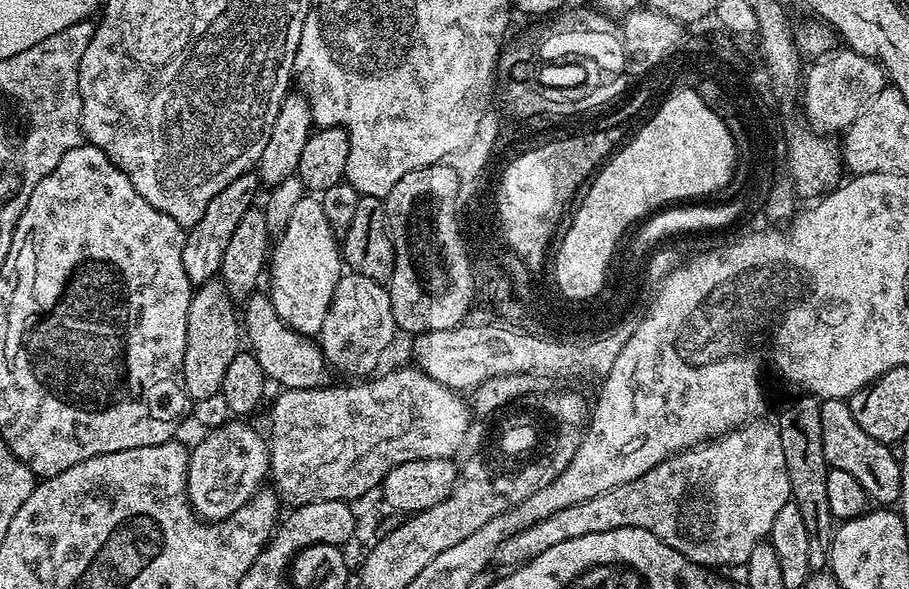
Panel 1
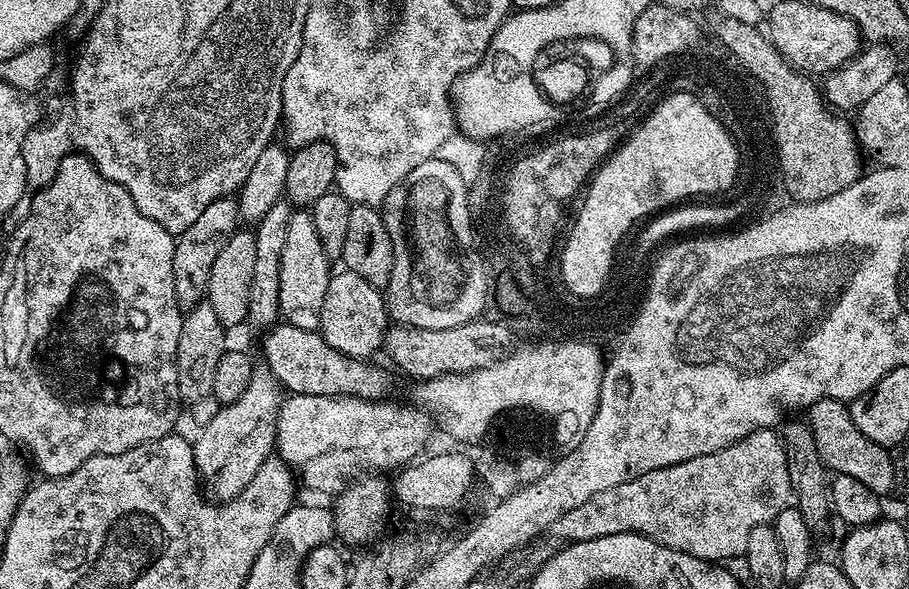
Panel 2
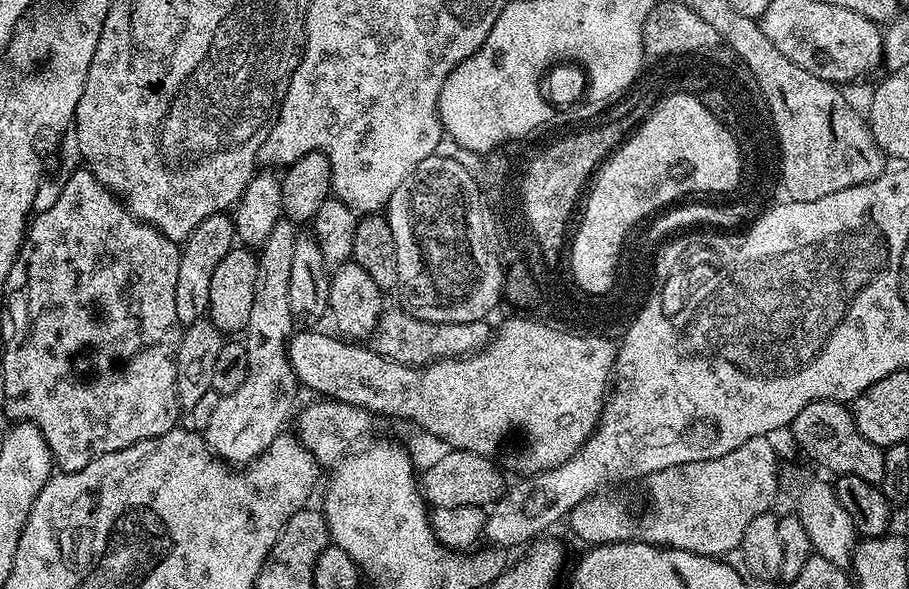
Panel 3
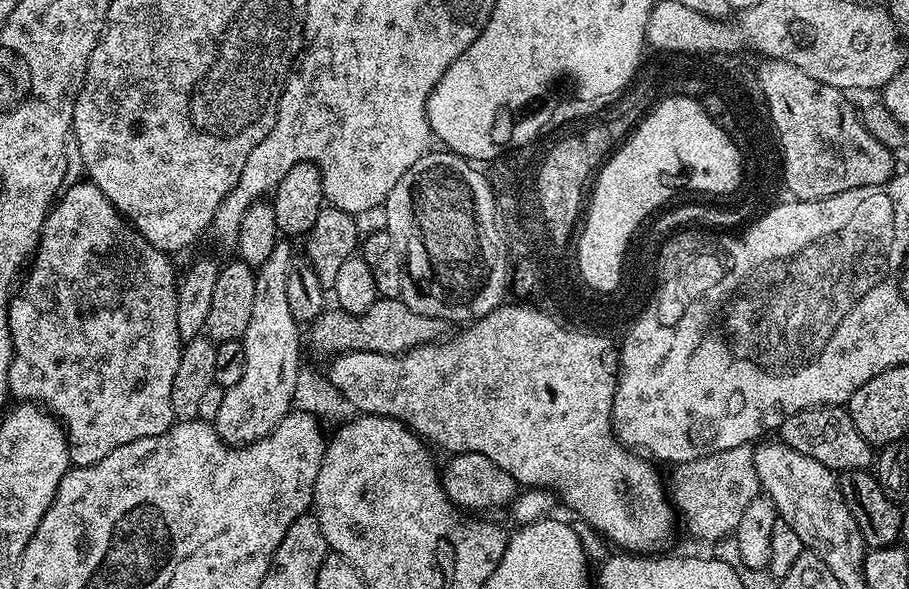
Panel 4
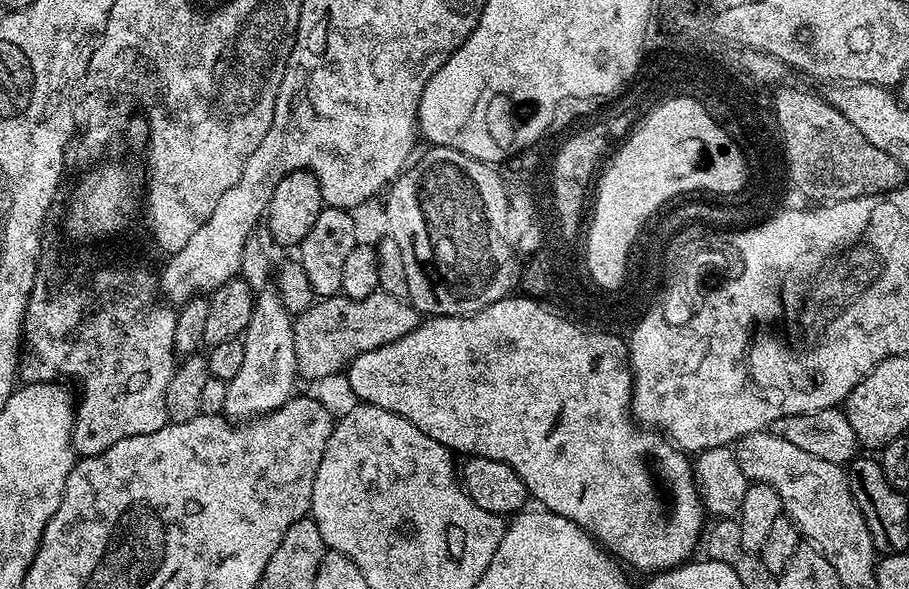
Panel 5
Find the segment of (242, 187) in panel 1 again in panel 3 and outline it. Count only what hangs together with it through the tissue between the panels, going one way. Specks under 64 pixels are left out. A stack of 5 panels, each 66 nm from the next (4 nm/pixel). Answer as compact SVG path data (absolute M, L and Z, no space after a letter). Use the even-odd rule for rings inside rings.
M215 212L183 241L178 262L178 286L174 290L174 306L178 309L178 322L181 326L207 317L210 306L210 277L214 275L218 262L222 262L222 258L226 258L226 254L234 247L235 240L236 227L232 224L231 215Z

